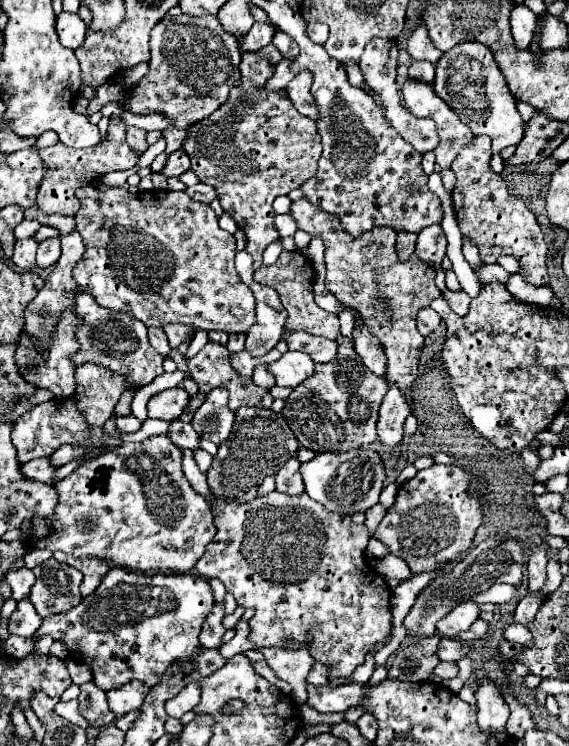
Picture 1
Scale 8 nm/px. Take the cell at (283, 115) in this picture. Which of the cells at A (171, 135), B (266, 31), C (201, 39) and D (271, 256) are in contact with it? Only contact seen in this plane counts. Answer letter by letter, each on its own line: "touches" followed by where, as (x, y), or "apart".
A: touches (185, 138)
B: touches (257, 50)
C: touches (228, 95)
D: touches (265, 248)

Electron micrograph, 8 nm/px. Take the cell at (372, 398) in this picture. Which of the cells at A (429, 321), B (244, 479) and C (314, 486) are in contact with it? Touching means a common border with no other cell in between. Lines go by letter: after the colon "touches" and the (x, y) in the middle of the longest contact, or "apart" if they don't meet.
A: apart
B: touches (290, 428)
C: touches (340, 451)

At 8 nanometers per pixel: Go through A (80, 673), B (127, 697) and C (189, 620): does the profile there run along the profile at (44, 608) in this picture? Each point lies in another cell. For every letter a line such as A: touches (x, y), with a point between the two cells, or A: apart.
A: apart
B: apart
C: touches (64, 611)

